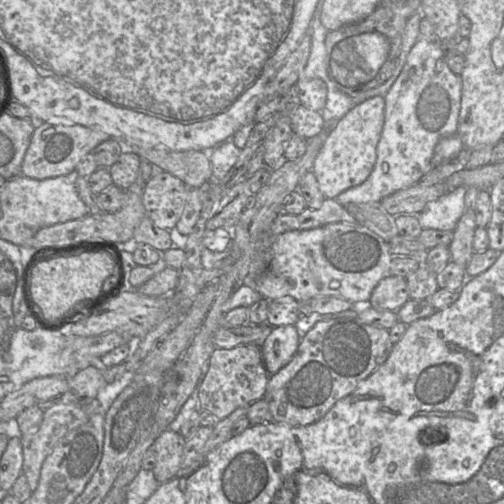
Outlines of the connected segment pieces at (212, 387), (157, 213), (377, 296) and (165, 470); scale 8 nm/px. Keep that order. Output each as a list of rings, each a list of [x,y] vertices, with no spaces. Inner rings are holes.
[[[242,344],[232,349],[215,348],[209,359],[208,371],[199,388],[199,410],[208,411],[219,420],[236,409],[249,406],[265,395],[270,374],[265,368],[261,348]]]
[[[155,171],[143,189],[142,203],[152,221],[160,228],[175,228],[185,207],[188,187],[166,171]]]
[[[389,275],[373,289],[368,304],[377,311],[397,311],[409,299],[406,278]]]
[[[165,430],[155,439],[152,448],[156,452],[156,464],[152,472],[159,484],[174,477],[181,467],[185,439],[180,433]]]

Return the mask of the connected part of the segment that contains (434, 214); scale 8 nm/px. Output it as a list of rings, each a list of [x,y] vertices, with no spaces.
[[[459,186],[435,201],[427,203],[419,214],[422,229],[454,231],[465,212],[467,187]]]

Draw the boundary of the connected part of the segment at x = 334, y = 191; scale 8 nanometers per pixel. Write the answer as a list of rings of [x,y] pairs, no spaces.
[[[374,96],[351,108],[327,135],[317,154],[312,172],[320,191],[326,198],[335,199],[343,191],[362,184],[371,174],[377,157],[385,119],[385,98]]]

